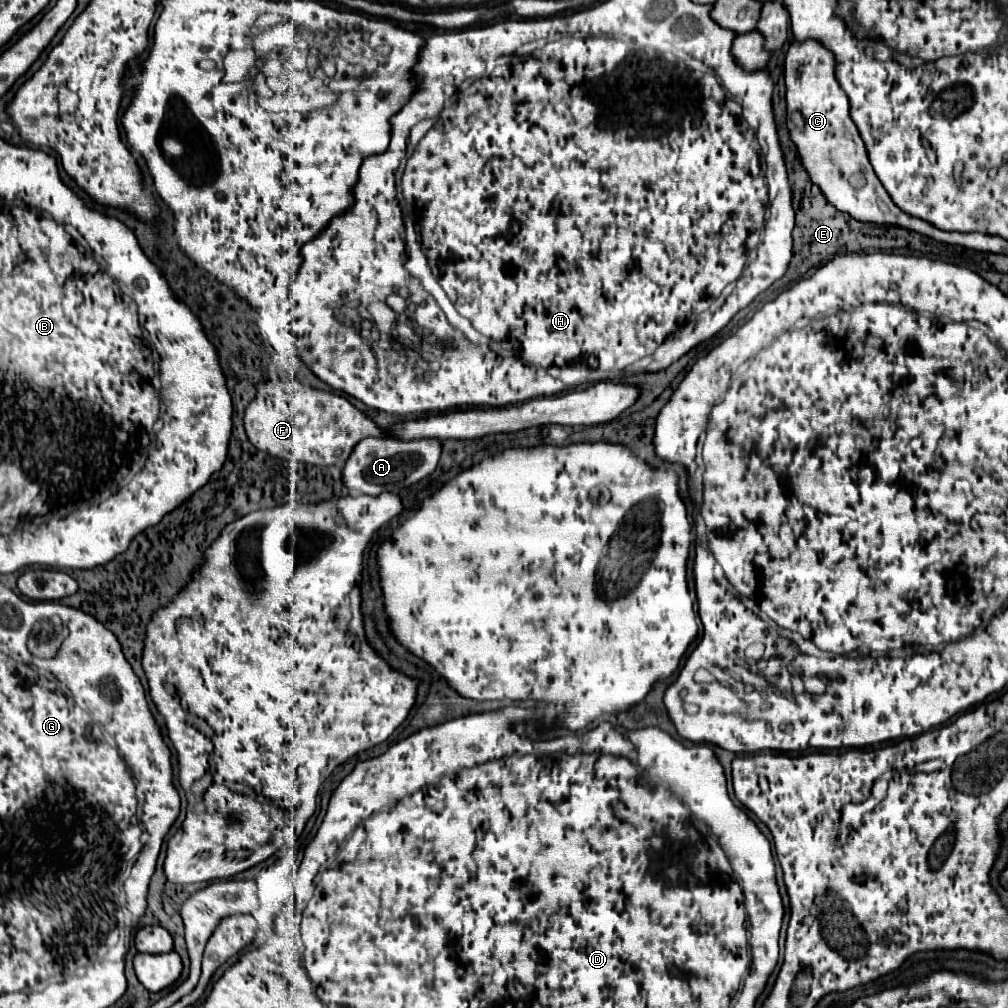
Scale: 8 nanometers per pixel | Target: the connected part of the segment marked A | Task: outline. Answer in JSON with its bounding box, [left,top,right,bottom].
[343,437,441,495]

